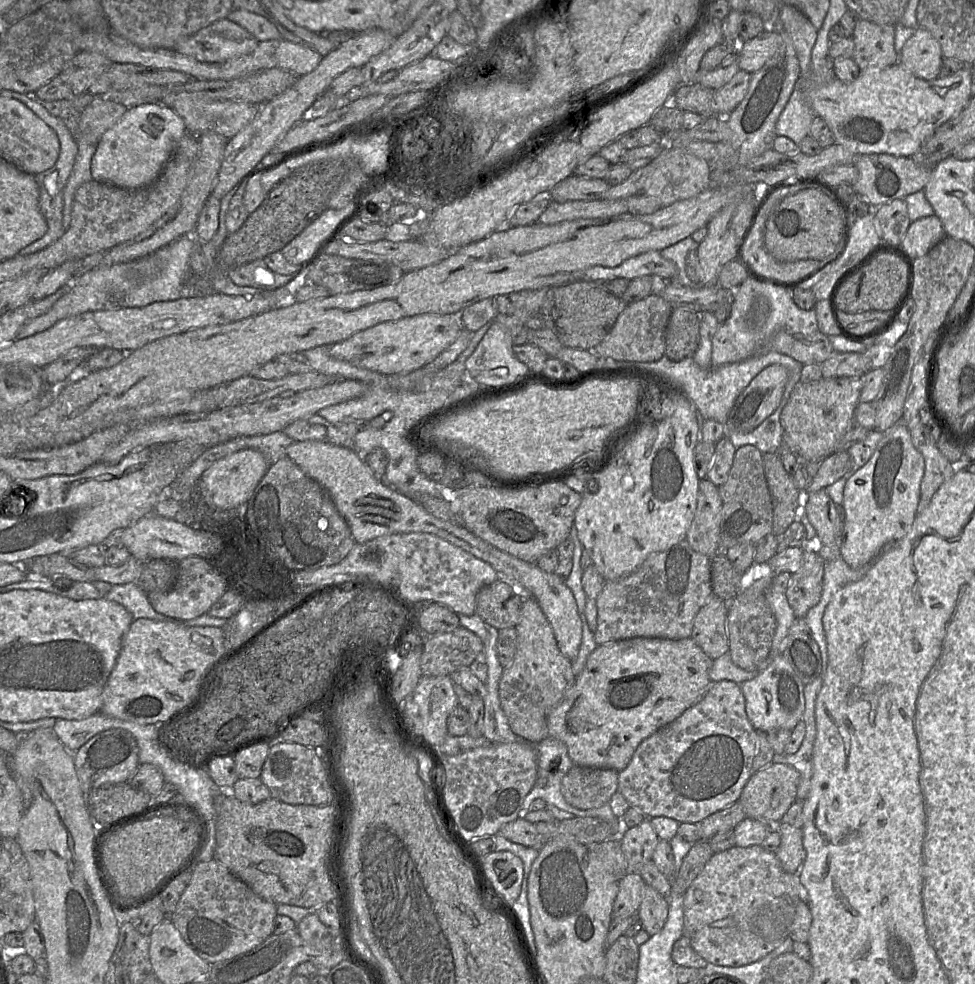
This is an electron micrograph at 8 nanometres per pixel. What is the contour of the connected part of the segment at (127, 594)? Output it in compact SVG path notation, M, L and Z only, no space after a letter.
M136 582L113 585L104 598L117 602L124 606L133 616L133 619L147 618L158 621L175 621L161 613L158 613L149 602L147 594Z

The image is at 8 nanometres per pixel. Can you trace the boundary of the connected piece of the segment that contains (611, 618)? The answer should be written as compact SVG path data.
M684 539L667 550L651 554L628 576L616 581L605 581L602 592L596 599L598 622L595 641L602 645L636 637L673 640L689 638L697 613L712 594L711 559L694 551Z

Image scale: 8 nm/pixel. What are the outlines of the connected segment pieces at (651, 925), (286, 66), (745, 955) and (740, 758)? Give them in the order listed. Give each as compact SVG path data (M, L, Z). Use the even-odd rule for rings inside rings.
M646 885L643 900L636 913L642 929L650 936L658 934L667 921L668 912L668 899L651 886Z
M281 40L276 49L277 66L297 76L312 72L321 58L316 50L293 41Z
M753 845L749 847L733 846L722 852L713 854L685 892L683 936L689 940L692 948L705 959L708 964L717 966L724 965L728 967L745 966L762 959L784 942L789 936L790 927L793 923L797 906L803 899L804 894L799 885L798 874L785 872L775 852L768 851L761 845Z
M729 680L712 682L704 697L696 705L687 709L674 721L660 728L640 743L627 767L618 773L618 791L622 793L631 807L642 812L647 818L663 816L672 818L679 823L698 823L708 816L739 801L745 785L754 774L752 765L758 748L758 733L747 717L745 697L742 693L741 686Z

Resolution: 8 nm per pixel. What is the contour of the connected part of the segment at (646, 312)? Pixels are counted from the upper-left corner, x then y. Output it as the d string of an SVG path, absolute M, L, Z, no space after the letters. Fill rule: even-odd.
M651 293L646 298L629 304L604 340L592 351L599 358L611 358L616 361L655 362L665 355L666 327L671 312L671 305L663 297Z

